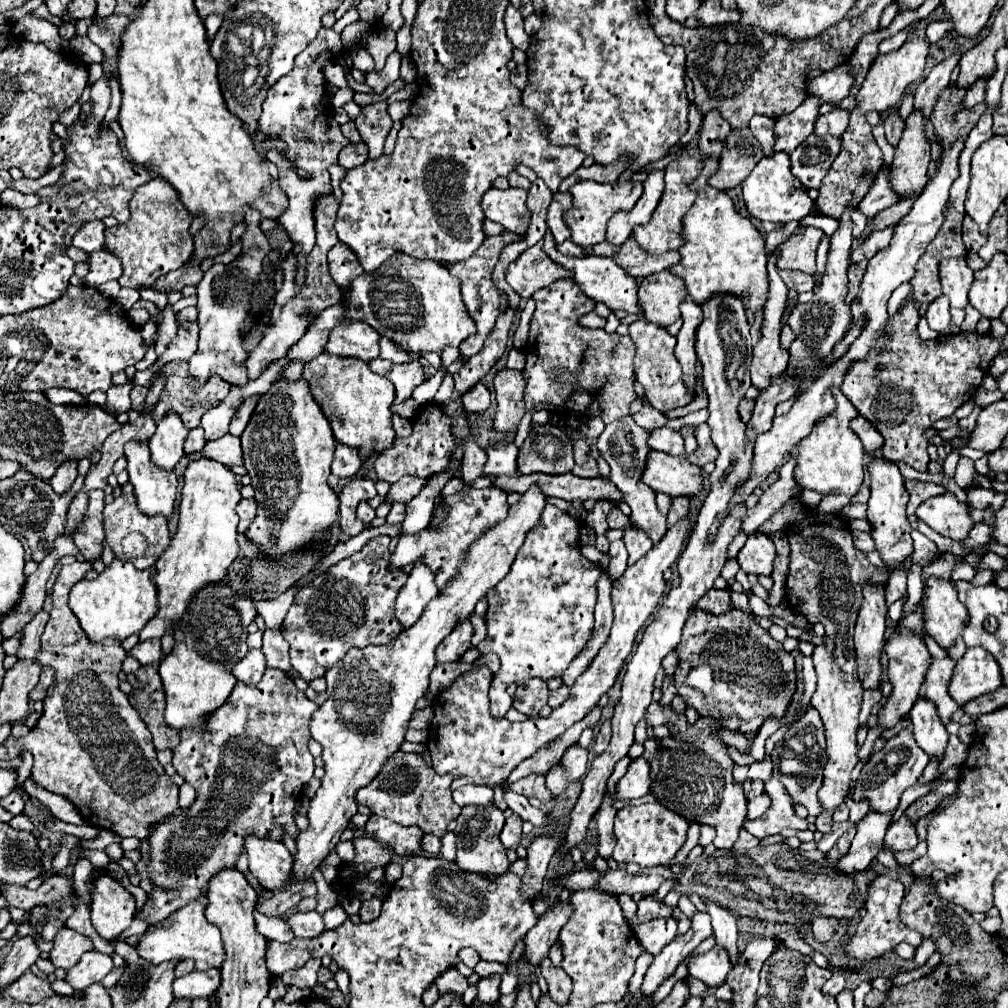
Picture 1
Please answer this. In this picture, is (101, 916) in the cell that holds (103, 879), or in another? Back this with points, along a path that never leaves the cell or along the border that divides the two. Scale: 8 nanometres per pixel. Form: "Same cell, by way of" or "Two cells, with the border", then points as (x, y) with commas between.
Same cell, by way of (111, 919)

